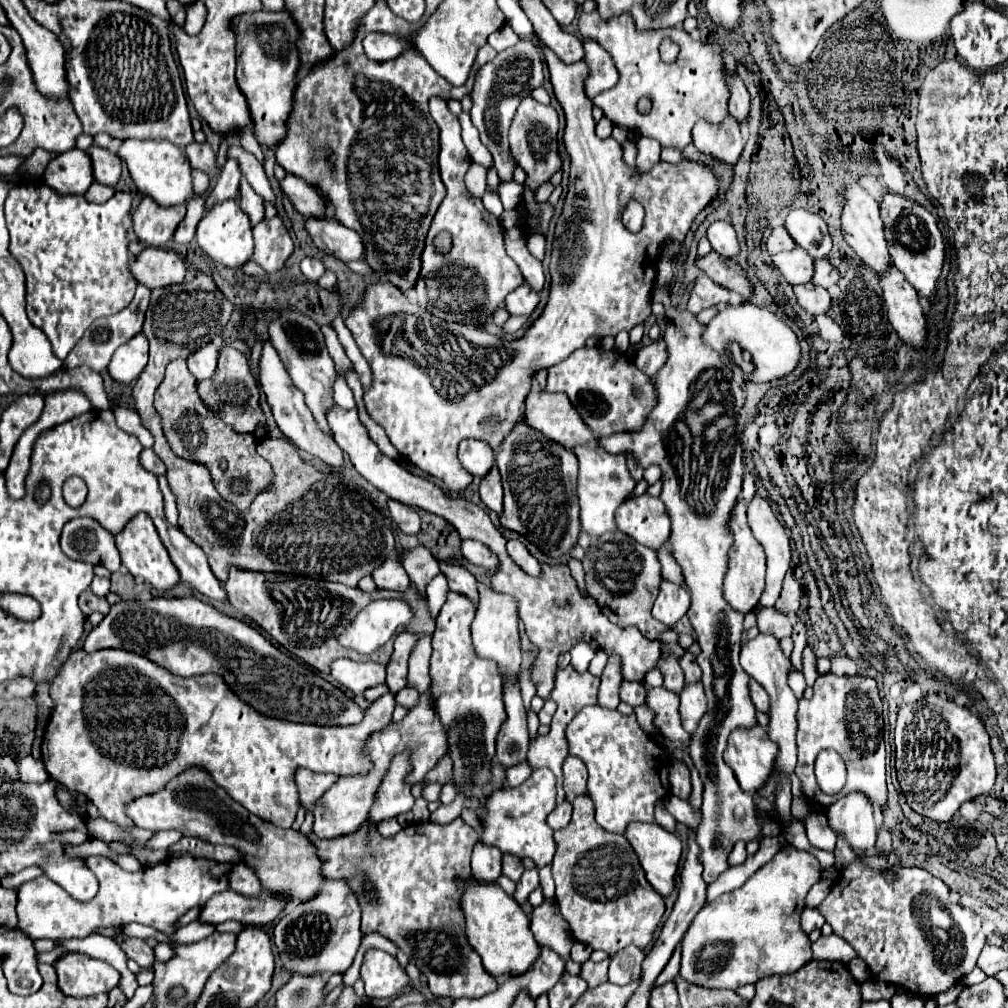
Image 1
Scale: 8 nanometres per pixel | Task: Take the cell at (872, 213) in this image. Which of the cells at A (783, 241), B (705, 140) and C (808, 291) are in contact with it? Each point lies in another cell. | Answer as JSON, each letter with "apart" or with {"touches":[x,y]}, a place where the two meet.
{"A":"apart","B":"apart","C":"apart"}

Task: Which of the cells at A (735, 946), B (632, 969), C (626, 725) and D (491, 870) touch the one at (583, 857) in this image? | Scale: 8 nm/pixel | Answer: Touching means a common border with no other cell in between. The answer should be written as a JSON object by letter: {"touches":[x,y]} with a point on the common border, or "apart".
{"A":"apart","B":{"touches":[625,947]},"C":{"touches":[597,821]},"D":"apart"}

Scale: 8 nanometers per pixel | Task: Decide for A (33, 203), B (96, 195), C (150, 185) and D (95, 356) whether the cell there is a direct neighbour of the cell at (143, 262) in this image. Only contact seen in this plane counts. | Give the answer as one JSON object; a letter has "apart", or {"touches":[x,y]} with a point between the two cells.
{"A":{"touches":[130,271]},"B":"apart","C":"apart","D":{"touches":[146,286]}}

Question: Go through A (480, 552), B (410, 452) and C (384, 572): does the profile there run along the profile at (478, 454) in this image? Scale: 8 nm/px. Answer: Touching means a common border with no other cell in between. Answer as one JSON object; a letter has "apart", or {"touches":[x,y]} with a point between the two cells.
{"A":"apart","B":{"touches":[459,458]},"C":"apart"}

